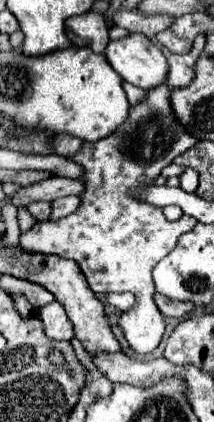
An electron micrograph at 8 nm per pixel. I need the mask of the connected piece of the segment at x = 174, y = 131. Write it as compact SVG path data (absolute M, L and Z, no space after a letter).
M168 85L148 91L140 105L130 107L130 115L120 129L96 143L84 143L82 151L72 157L86 169L82 181L88 185L88 191L80 195L82 205L78 211L58 221L36 223L32 231L20 237L20 249L26 253L60 255L76 261L94 293L132 291L136 295L136 305L122 315L118 323L130 347L142 355L154 351L164 333L164 319L152 299L152 269L176 247L180 235L192 231L198 221L180 217L170 223L162 215L162 209L136 201L130 189L150 185L174 157L194 143L196 139L180 129L180 123L172 117Z

